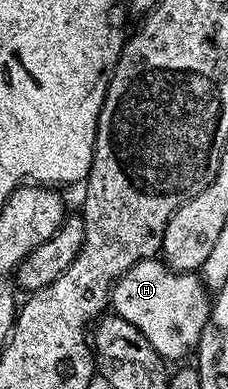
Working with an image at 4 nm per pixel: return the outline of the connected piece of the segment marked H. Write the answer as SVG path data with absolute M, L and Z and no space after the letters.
M160 257L145 258L113 283L111 310L116 317L135 324L160 358L180 363L201 343L211 311L211 291L196 273L170 270Z

